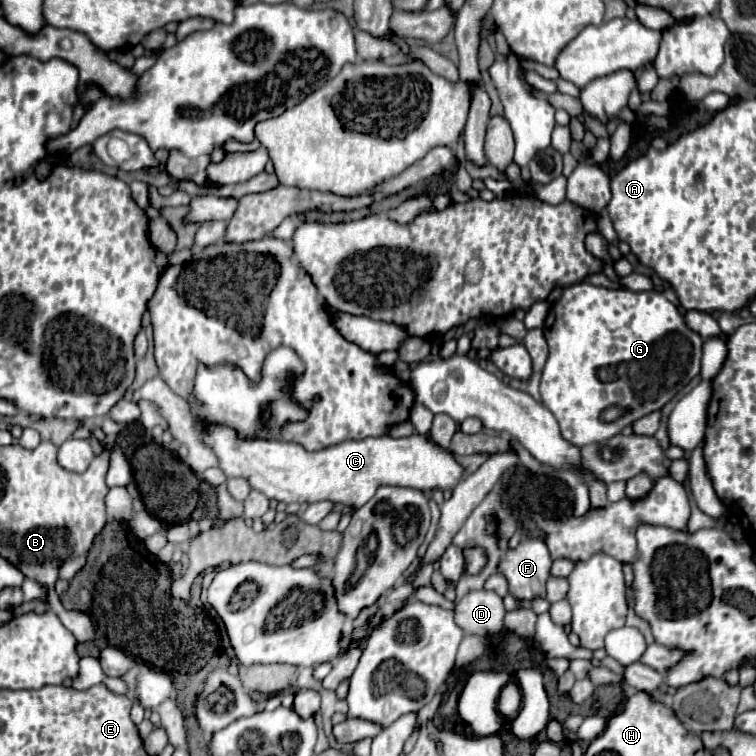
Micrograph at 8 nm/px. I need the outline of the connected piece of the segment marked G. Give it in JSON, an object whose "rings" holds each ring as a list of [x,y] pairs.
{"rings":[[[576,283],[576,285],[566,287],[562,297],[552,303],[546,323],[544,323],[544,337],[548,341],[550,355],[548,355],[548,361],[542,371],[542,383],[540,383],[542,403],[552,411],[552,415],[560,423],[562,437],[566,441],[570,441],[572,445],[580,445],[580,447],[588,445],[588,443],[596,443],[596,441],[606,441],[606,439],[618,435],[624,427],[642,419],[644,415],[662,409],[680,389],[684,389],[700,373],[700,359],[702,359],[702,345],[704,345],[704,339],[686,325],[686,319],[678,311],[678,307],[674,303],[670,303],[660,291],[630,291],[626,287],[606,289],[606,287],[590,285],[590,283]]]}

